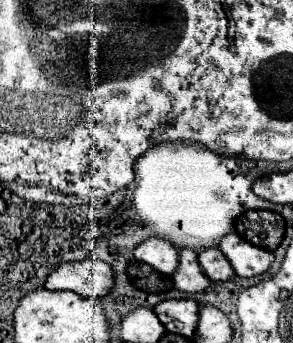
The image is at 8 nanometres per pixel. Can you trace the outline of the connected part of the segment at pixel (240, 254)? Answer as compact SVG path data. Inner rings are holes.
M230 232L222 240L220 248L226 254L226 258L232 262L238 276L246 276L246 278L260 276L274 262L274 252L256 248L252 242L244 240L238 232Z

